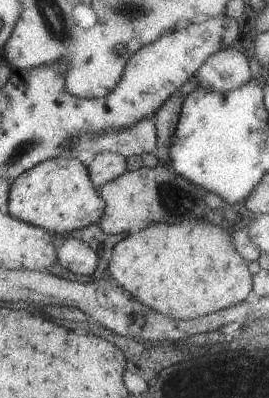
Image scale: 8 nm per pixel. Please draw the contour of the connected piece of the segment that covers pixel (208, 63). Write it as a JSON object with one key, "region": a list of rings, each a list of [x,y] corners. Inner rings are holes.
{"region":[[[228,48],[218,49],[207,56],[193,76],[198,79],[198,87],[214,89],[218,92],[238,88],[251,78],[246,57],[235,49]]]}

